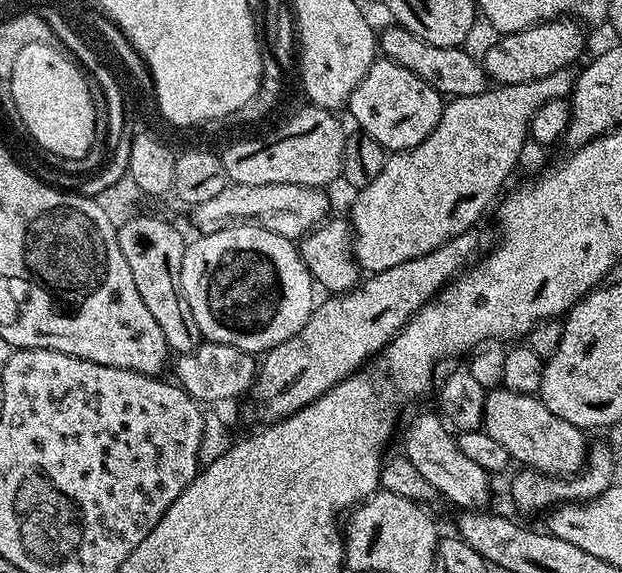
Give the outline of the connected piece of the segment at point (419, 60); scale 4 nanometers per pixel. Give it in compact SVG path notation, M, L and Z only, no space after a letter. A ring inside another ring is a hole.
M390 24L390 29L380 30L379 49L388 60L399 63L401 67L407 67L419 79L423 79L432 89L444 95L446 98L466 97L467 95L479 95L490 88L491 82L485 74L484 64L477 61L468 53L465 47L435 47L435 43L427 43L427 39L419 39L411 31L407 31L402 25Z

